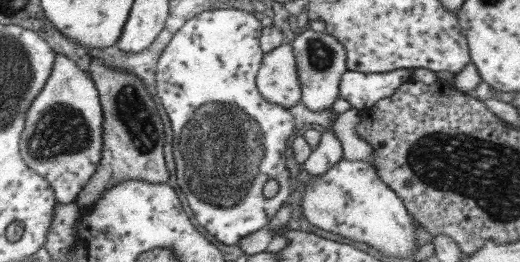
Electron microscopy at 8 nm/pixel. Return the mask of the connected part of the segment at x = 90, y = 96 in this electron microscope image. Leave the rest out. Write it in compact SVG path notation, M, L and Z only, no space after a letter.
M58 54L44 91L27 112L21 140L24 162L55 188L58 203L74 203L103 160L104 109L96 82L75 60Z

